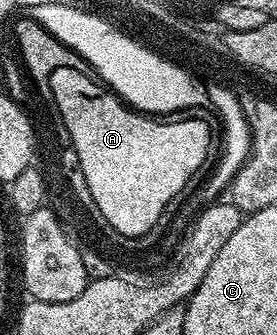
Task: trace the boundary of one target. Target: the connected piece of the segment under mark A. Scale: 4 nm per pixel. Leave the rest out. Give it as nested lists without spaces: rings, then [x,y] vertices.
[[[77,71],[56,75],[52,98],[54,110],[59,111],[63,119],[63,128],[68,136],[66,139],[77,152],[89,194],[105,216],[105,222],[124,238],[136,238],[151,232],[169,198],[176,197],[177,192],[193,177],[193,172],[205,161],[209,147],[207,128],[203,128],[203,124],[171,124],[171,128],[163,128],[163,124],[135,120],[135,116],[127,116],[120,97],[103,96],[95,84],[87,84],[87,80],[82,80]]]

